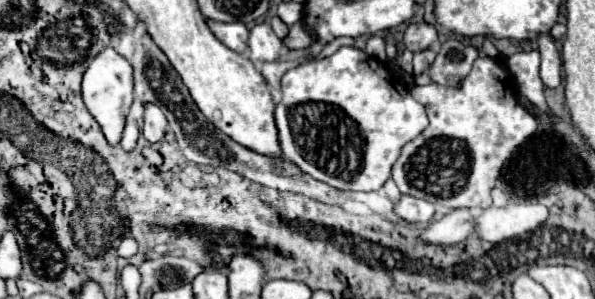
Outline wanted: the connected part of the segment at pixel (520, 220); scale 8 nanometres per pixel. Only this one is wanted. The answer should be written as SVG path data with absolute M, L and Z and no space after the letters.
M520 200L504 208L488 208L478 218L476 234L488 242L518 238L524 232L534 232L548 220L548 208L540 202Z

